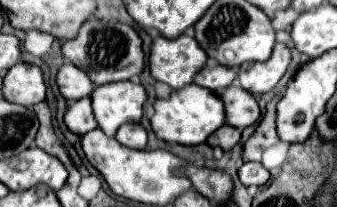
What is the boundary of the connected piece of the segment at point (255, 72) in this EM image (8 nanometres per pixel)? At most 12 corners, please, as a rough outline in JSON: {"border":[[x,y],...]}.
{"border":[[276,44],[266,62],[240,66],[240,86],[270,92],[284,76],[290,48]]}

